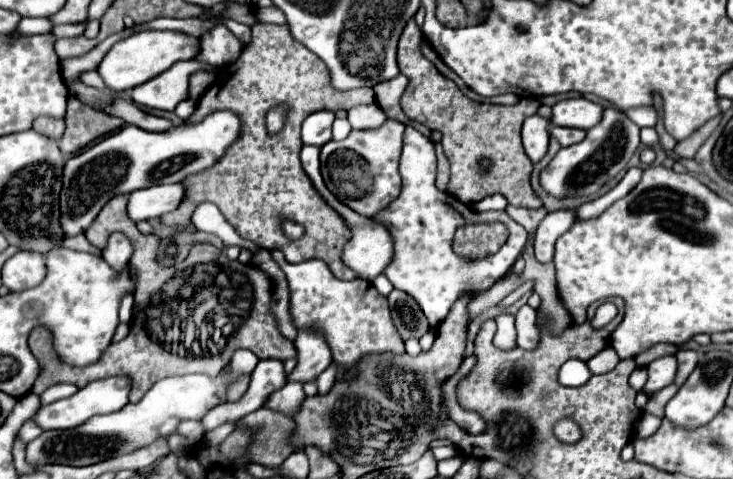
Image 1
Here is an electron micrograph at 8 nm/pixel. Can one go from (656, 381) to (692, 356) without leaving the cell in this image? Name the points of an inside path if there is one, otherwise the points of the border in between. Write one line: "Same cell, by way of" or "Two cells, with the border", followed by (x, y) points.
Two cells, with the border (675, 355), (678, 362), (678, 370), (675, 384)

